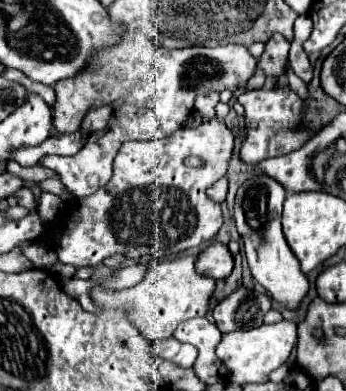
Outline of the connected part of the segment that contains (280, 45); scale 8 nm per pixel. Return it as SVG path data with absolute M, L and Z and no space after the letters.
M274 34L266 42L264 54L258 58L258 68L264 70L266 76L284 78L288 70L288 50L290 50L290 42L284 36Z

